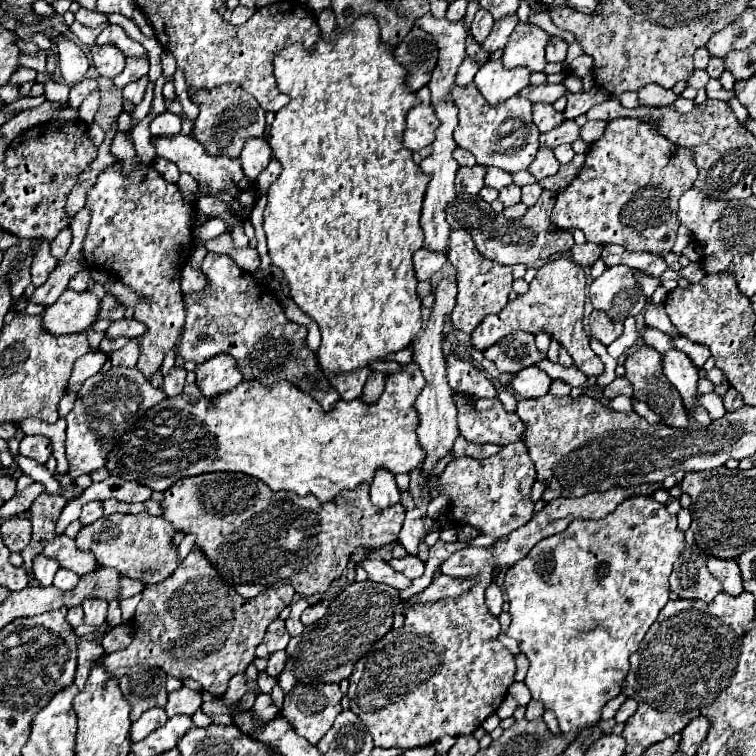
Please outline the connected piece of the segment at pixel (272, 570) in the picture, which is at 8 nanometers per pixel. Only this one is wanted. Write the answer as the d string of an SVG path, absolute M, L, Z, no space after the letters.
M214 472L200 474L178 480L168 490L164 490L162 518L176 528L176 532L194 534L196 548L208 556L208 562L224 576L228 584L236 588L236 592L244 598L254 598L268 588L278 588L282 584L290 584L298 594L312 596L326 592L328 584L334 578L340 578L346 570L350 554L358 546L380 548L398 538L398 532L404 522L402 504L394 504L392 508L378 510L370 502L368 484L362 484L356 490L342 492L336 500L328 504L318 504L316 496L308 494L304 498L292 492L272 492L264 482L252 476L240 476L230 472Z

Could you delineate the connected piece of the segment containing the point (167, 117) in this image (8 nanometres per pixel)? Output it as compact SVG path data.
M162 112L152 118L150 132L156 136L174 136L174 134L180 134L180 124L182 124L180 116L172 112Z

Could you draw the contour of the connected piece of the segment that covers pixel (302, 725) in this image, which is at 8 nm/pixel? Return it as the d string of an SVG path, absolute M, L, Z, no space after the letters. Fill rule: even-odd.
M296 684L288 696L284 698L284 706L282 706L282 716L292 724L294 732L302 738L306 738L310 744L318 744L324 734L332 728L334 718L340 714L342 706L342 692L338 684L316 684L316 686L304 686L304 684Z

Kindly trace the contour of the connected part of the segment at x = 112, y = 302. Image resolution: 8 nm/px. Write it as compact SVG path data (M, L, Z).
M106 294L106 296L102 298L102 302L100 302L100 312L98 312L98 318L110 320L110 322L120 320L120 318L124 318L124 308L122 308L122 304L120 304L114 296Z

